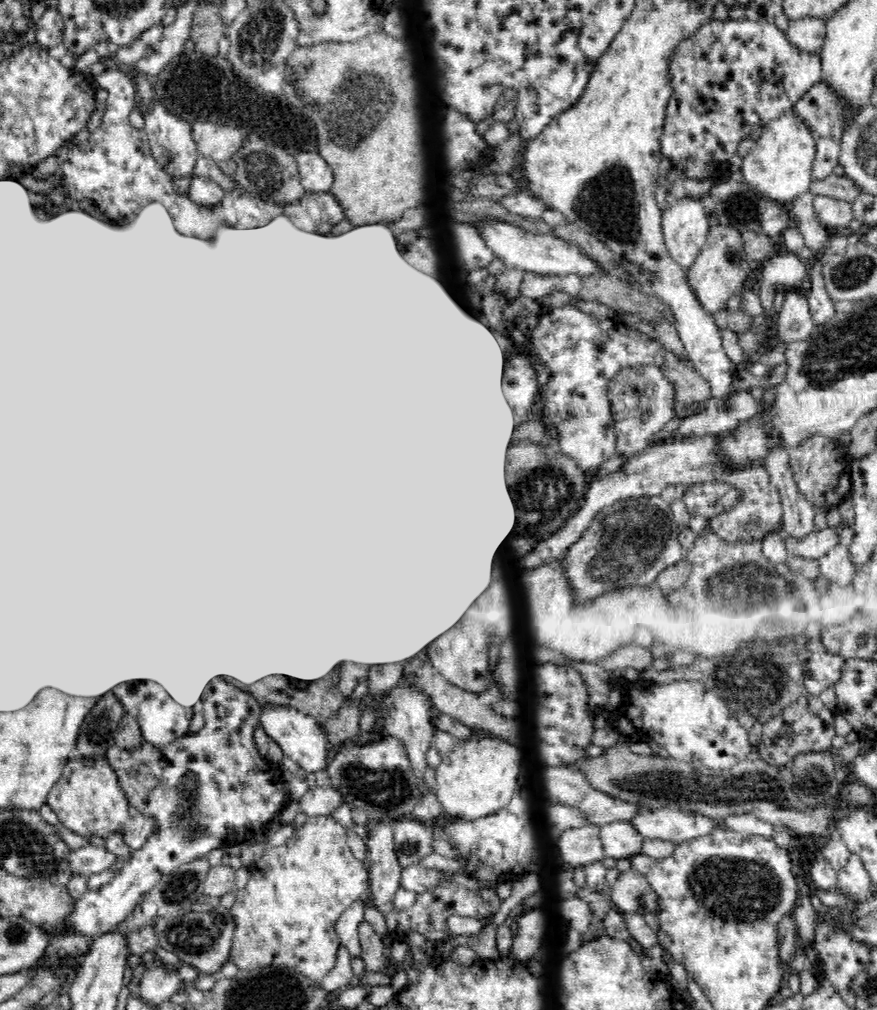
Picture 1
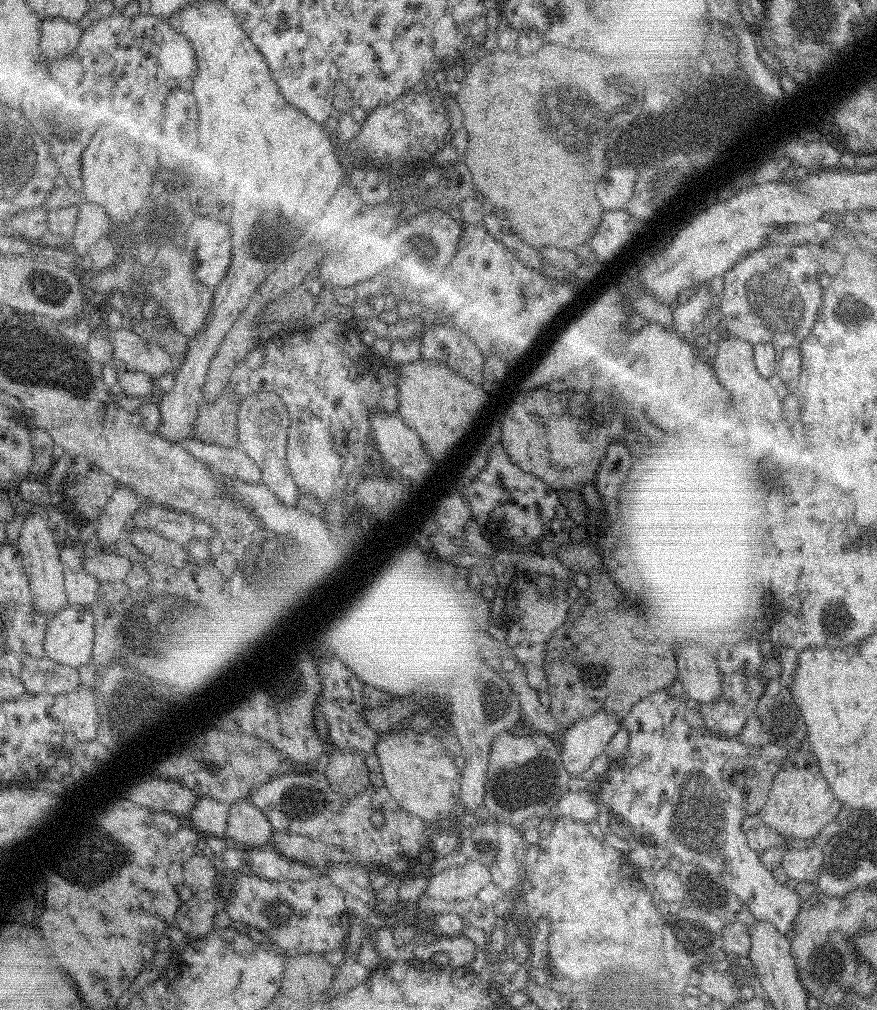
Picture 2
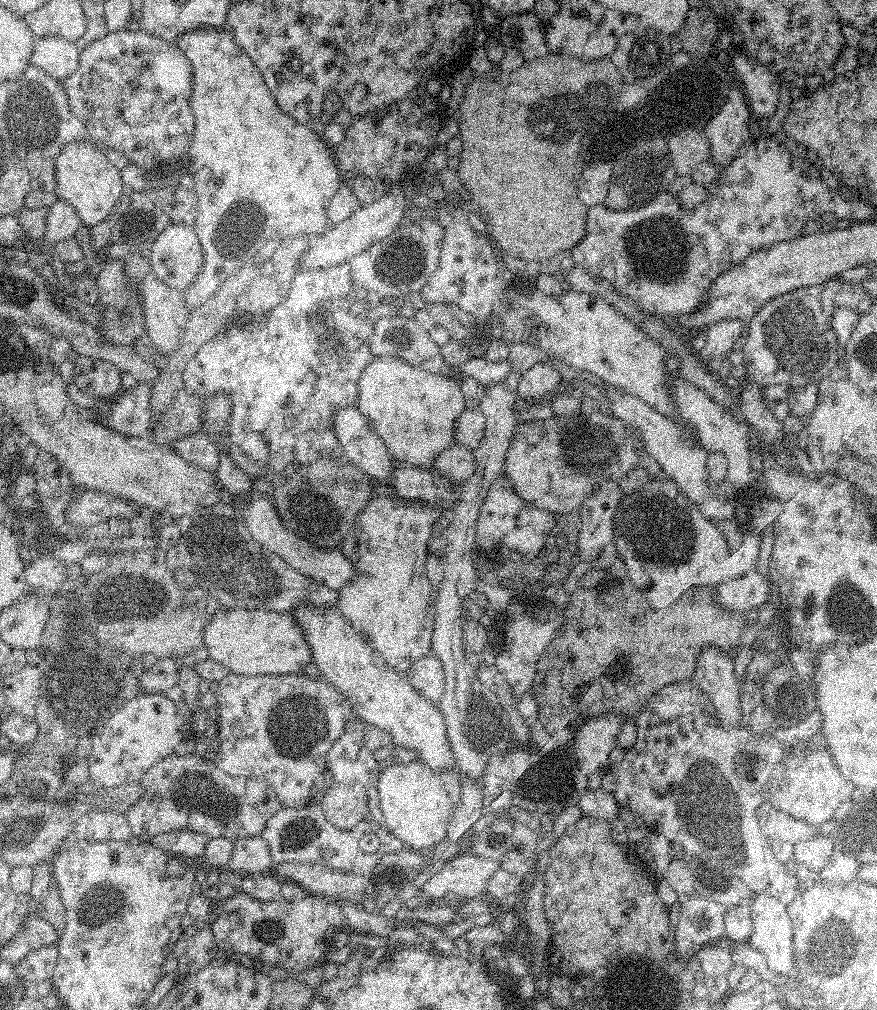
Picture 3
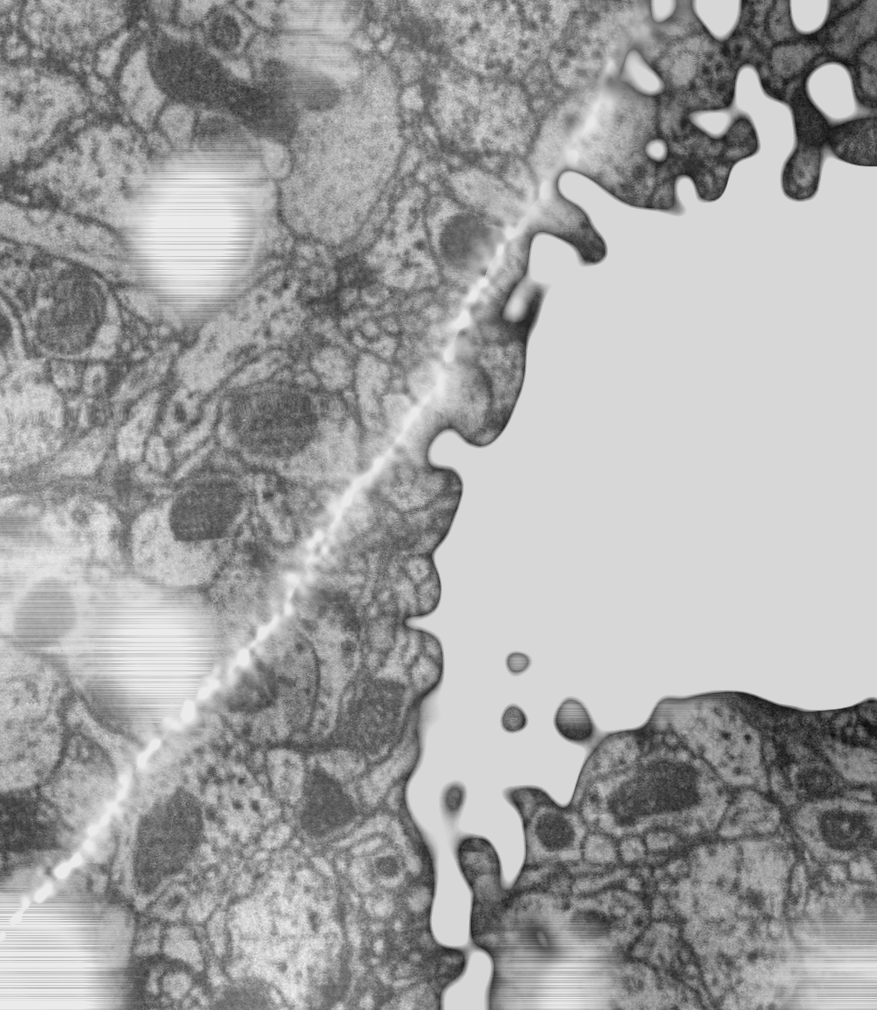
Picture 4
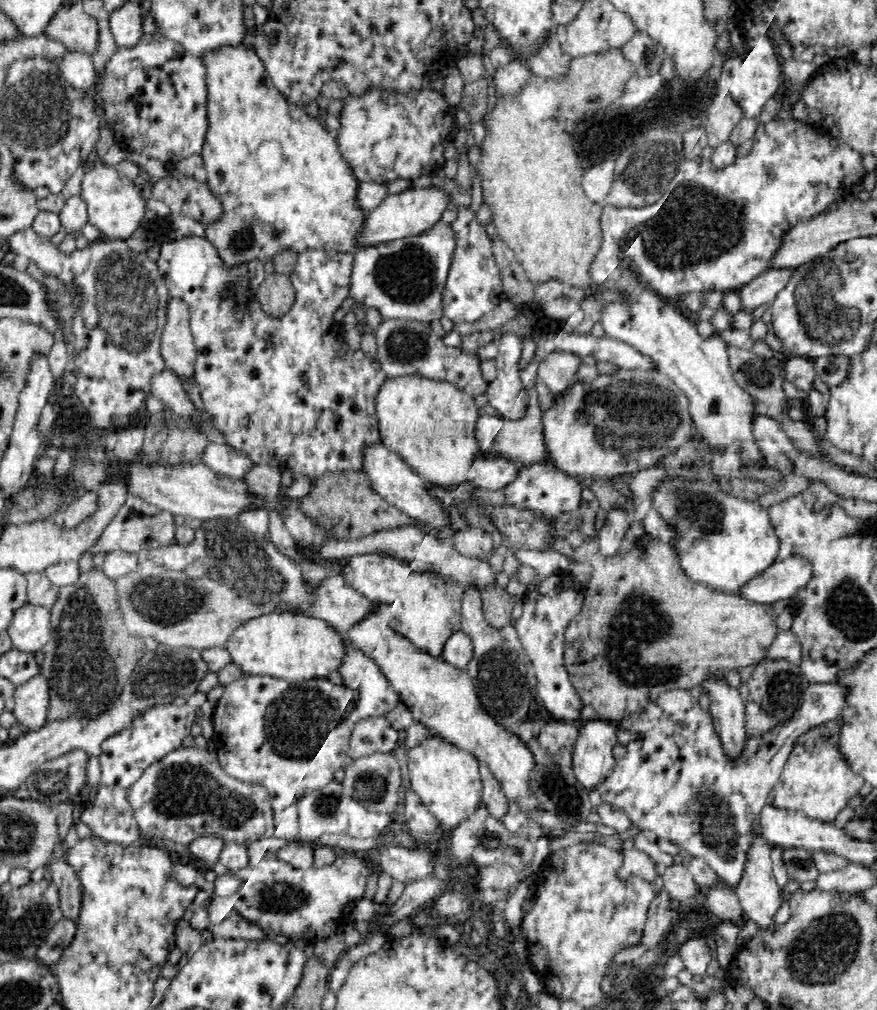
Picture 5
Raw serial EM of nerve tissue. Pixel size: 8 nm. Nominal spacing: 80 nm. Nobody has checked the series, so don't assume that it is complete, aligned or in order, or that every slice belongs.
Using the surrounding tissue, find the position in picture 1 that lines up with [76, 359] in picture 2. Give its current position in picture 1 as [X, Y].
[823, 344]

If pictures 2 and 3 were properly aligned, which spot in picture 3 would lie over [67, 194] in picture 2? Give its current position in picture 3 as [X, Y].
[36, 196]

